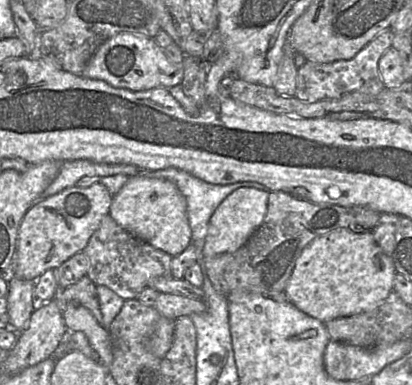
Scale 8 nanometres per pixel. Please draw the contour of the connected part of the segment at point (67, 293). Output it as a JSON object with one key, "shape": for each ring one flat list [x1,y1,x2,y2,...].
{"shape":[[83,276,72,286,60,289,56,295,56,300,64,306,69,302,77,302,87,308,95,317,97,322,102,325,103,316,100,311,96,284,87,276]]}

